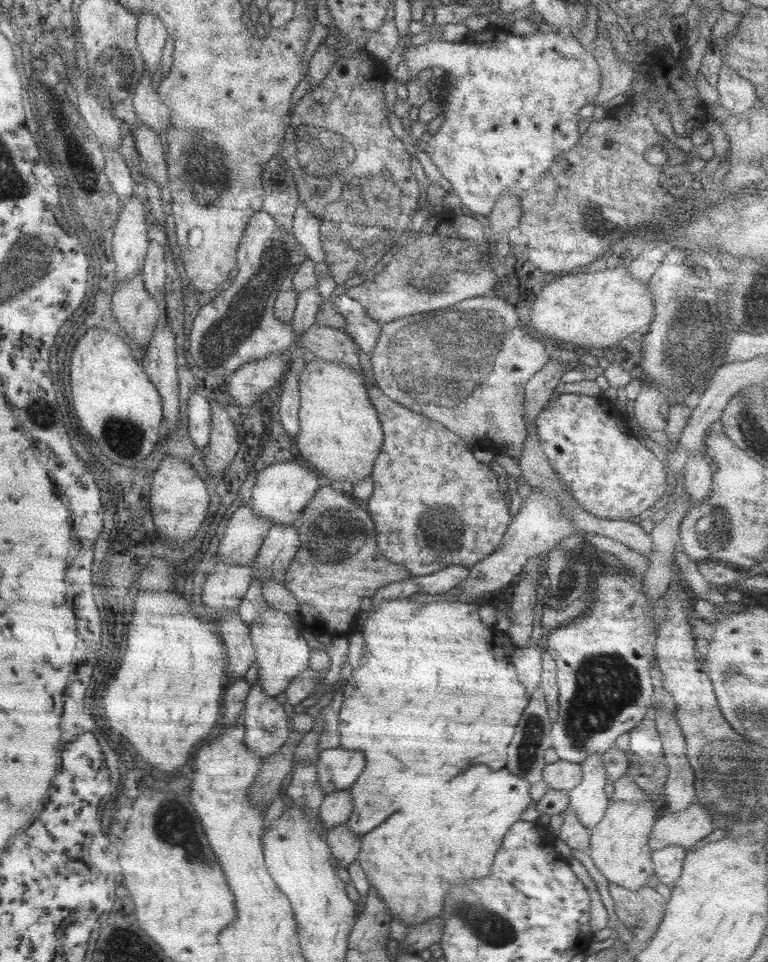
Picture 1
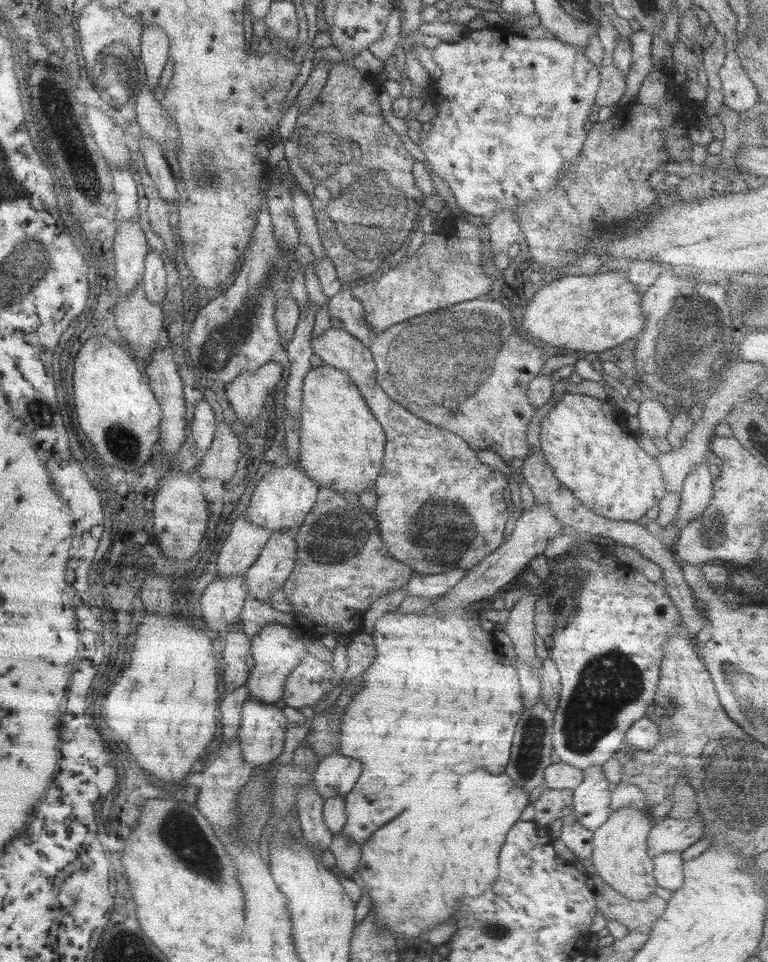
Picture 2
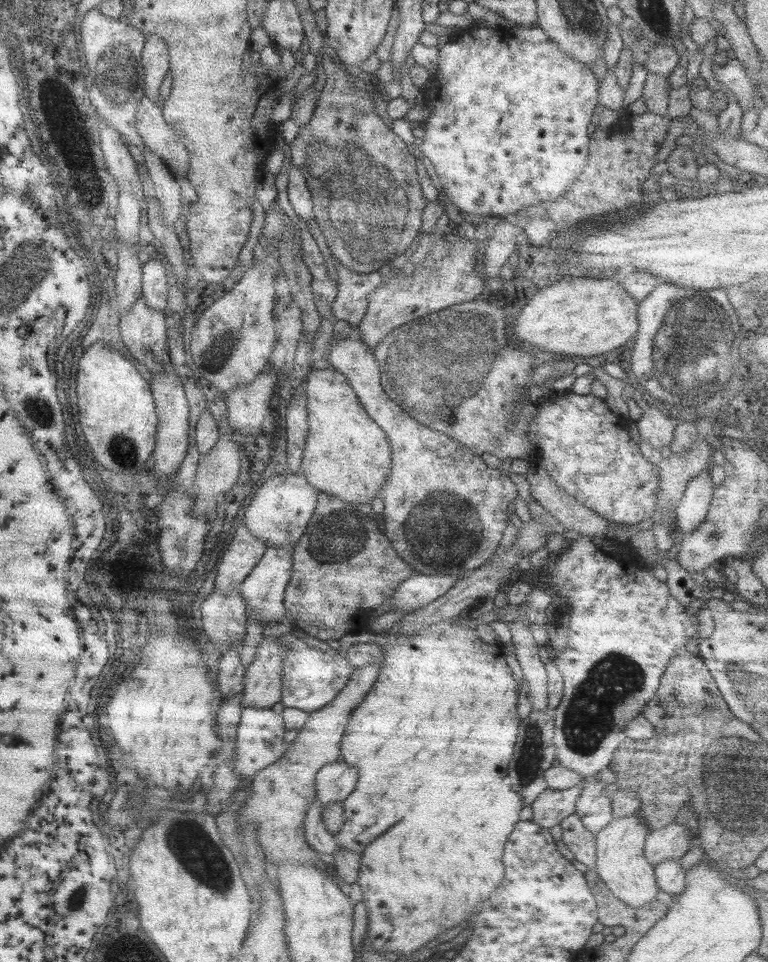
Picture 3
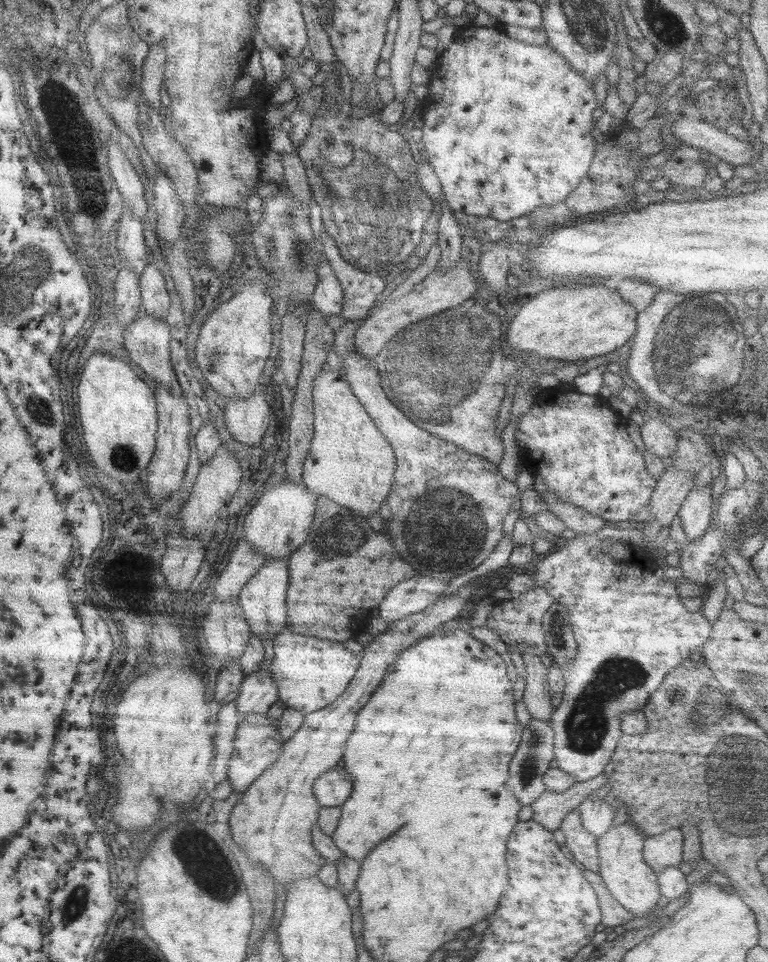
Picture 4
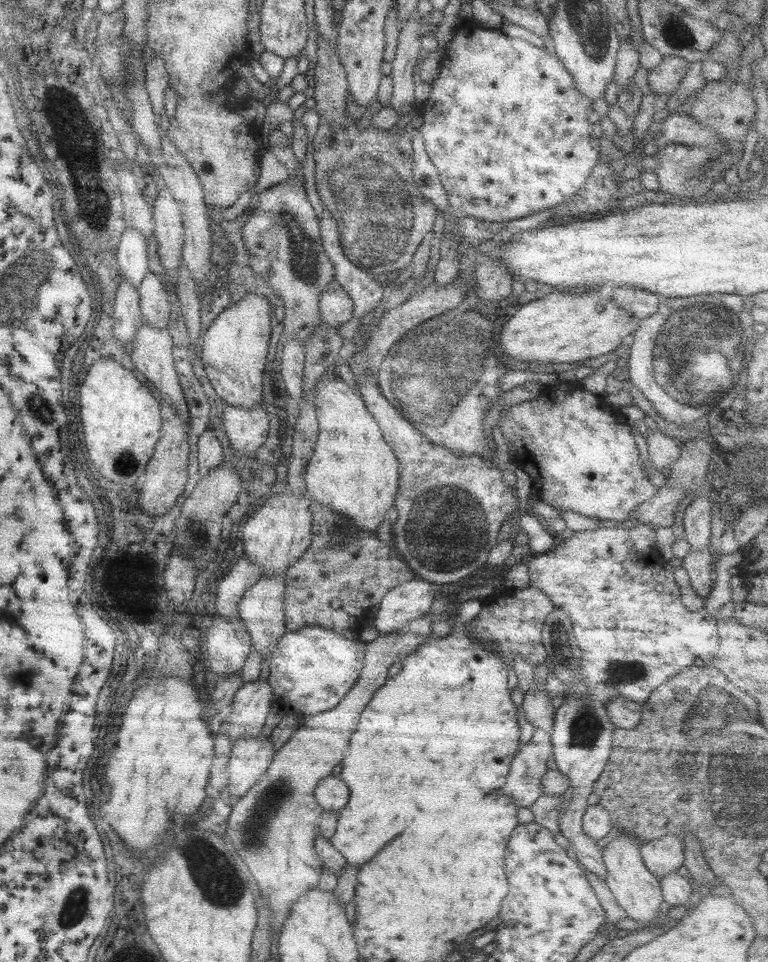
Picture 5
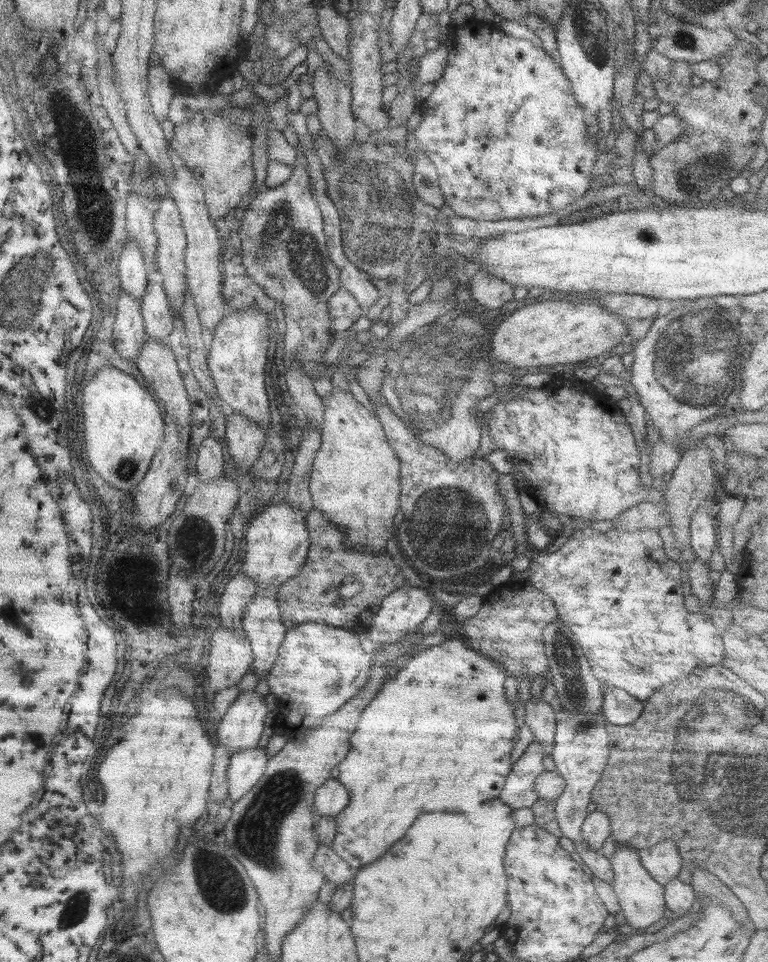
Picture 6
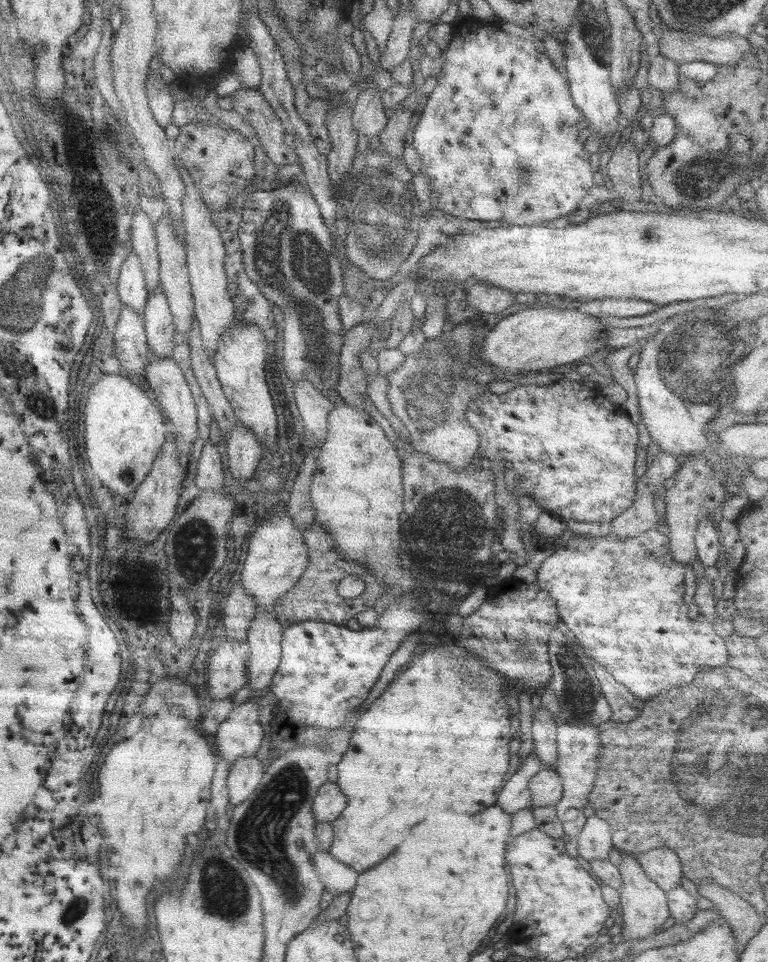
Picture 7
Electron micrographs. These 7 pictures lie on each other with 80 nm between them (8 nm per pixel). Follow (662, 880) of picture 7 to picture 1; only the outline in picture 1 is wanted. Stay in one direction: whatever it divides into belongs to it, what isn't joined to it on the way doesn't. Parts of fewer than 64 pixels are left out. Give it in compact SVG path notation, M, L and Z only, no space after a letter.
M697 802L679 813L662 812L652 825L648 848L651 852L667 846L689 850L712 832L712 824L709 813Z

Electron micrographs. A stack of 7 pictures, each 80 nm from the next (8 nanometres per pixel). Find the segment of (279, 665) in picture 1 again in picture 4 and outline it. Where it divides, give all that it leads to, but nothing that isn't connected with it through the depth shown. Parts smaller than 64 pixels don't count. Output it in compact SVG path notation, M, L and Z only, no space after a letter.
M260 663L256 671L241 681L234 703L241 719L248 714L265 714L276 700L276 689L268 667L265 671Z

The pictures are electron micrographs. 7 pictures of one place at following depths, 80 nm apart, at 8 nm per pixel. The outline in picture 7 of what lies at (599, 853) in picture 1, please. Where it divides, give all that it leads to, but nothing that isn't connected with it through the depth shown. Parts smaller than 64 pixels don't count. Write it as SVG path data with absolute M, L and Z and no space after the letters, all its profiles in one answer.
M621 853L621 858L617 867L621 875L621 886L617 890L618 904L616 907L622 911L623 923L620 925L620 930L623 930L623 932L620 932L615 940L622 944L631 945L634 941L647 938L655 934L655 930L662 928L668 917L668 909L666 894L652 880L646 877L633 855Z

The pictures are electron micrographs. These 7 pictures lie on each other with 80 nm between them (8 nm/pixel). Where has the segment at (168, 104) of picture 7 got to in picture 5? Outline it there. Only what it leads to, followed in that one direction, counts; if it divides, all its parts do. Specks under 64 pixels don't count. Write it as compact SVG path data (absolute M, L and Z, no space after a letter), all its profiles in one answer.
M156 54L144 63L144 85L153 114L158 118L159 114L163 114L163 94L168 88L168 74Z

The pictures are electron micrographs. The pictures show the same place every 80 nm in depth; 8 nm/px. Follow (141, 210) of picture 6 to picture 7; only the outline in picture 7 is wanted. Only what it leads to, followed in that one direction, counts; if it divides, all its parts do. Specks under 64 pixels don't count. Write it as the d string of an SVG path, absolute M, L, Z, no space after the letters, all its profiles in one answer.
M138 208L130 222L130 243L132 253L138 258L148 296L160 287L156 238L153 229L147 215Z

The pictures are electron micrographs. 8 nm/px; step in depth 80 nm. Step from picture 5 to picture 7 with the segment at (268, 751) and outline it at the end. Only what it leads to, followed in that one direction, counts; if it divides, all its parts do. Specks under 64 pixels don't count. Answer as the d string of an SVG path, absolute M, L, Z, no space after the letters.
M256 756L239 759L229 767L226 777L228 804L237 806L255 791L263 775L263 761Z

